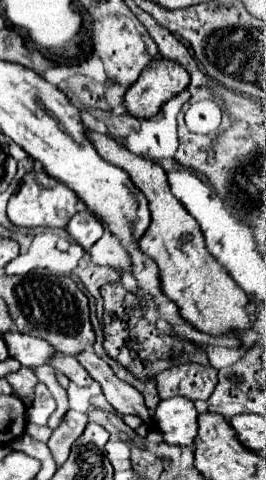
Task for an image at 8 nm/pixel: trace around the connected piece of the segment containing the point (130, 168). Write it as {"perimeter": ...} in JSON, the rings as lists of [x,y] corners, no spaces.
{"perimeter":[[[89,132],[91,140],[95,140],[95,148],[99,148],[99,154],[109,160],[111,164],[123,168],[135,186],[145,192],[149,200],[151,210],[151,228],[143,234],[143,240],[139,246],[147,256],[151,256],[157,266],[159,274],[163,276],[163,292],[179,304],[179,312],[183,312],[183,318],[207,334],[223,334],[227,330],[245,332],[247,328],[247,294],[235,284],[235,280],[225,272],[225,268],[207,252],[207,246],[203,244],[203,232],[199,232],[199,224],[195,224],[195,218],[171,196],[167,174],[165,170],[147,158],[135,156],[125,146],[115,142],[111,136],[103,136],[97,132]]]}

